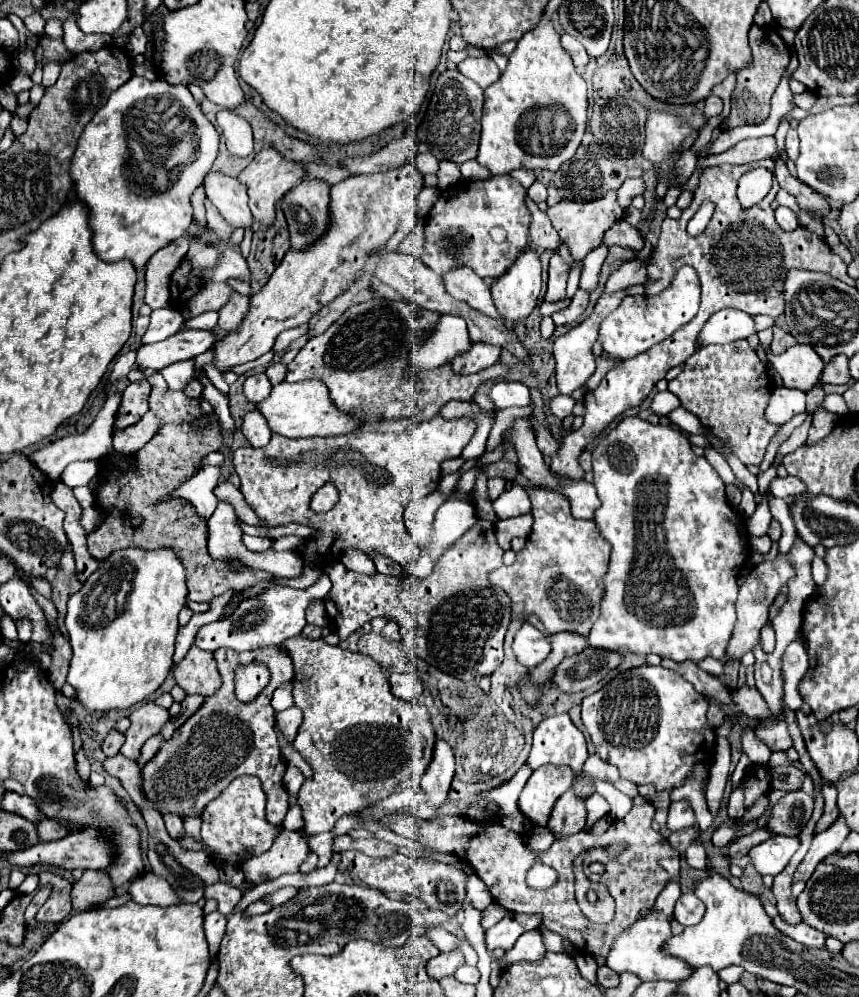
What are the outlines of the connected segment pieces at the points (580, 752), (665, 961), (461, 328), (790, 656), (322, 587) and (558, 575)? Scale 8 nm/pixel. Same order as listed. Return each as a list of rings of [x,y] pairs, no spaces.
[[[557,714],[535,728],[527,766],[537,770],[543,764],[567,764],[581,776],[587,756],[583,732],[571,722],[569,714]]]
[[[673,878],[667,882],[667,886],[659,894],[659,898],[665,898],[665,902],[657,902],[647,916],[637,918],[627,930],[623,930],[615,938],[615,942],[607,954],[607,966],[611,970],[615,970],[617,974],[633,972],[641,980],[685,980],[691,974],[691,970],[687,970],[687,966],[683,966],[683,962],[679,962],[677,958],[667,958],[667,954],[661,952],[663,940],[667,940],[671,936],[669,920],[673,916],[673,906],[679,896],[681,896],[681,884],[679,884],[679,880]]]
[[[443,314],[435,332],[427,338],[423,346],[419,346],[411,356],[409,376],[415,376],[423,368],[437,368],[443,362],[453,360],[457,354],[465,352],[471,344],[465,320],[459,316]]]
[[[797,638],[791,642],[783,654],[783,692],[785,692],[785,704],[791,710],[799,710],[803,700],[799,694],[801,678],[805,678],[805,672],[809,670],[809,658],[807,658],[807,646],[803,638]]]
[[[325,574],[319,578],[317,584],[309,586],[307,590],[271,584],[259,596],[241,600],[241,604],[235,608],[235,612],[231,616],[215,620],[215,622],[199,628],[195,644],[209,652],[215,652],[219,648],[247,652],[247,650],[257,650],[257,648],[265,648],[265,646],[281,646],[285,640],[301,634],[301,630],[307,624],[305,610],[311,606],[313,600],[323,600],[329,590],[331,590],[331,580]]]
[[[535,490],[535,492],[529,494],[529,498],[531,498],[531,504],[533,504],[531,514],[533,514],[535,522],[533,522],[533,532],[531,532],[529,538],[527,538],[527,546],[517,554],[517,560],[515,560],[513,566],[501,566],[501,568],[497,568],[495,572],[491,572],[491,574],[489,574],[489,582],[491,582],[491,586],[503,588],[503,590],[507,592],[507,596],[511,598],[511,602],[521,602],[525,614],[537,614],[549,634],[569,630],[569,632],[577,632],[577,634],[587,636],[589,630],[591,630],[591,626],[593,626],[593,622],[599,618],[599,598],[601,598],[601,594],[603,594],[603,574],[607,572],[609,554],[611,554],[611,544],[609,544],[605,538],[601,538],[601,536],[597,534],[597,526],[595,526],[593,520],[577,520],[577,518],[571,516],[571,506],[569,506],[569,502],[567,502],[567,496],[563,496],[563,494],[559,494],[559,492]]]

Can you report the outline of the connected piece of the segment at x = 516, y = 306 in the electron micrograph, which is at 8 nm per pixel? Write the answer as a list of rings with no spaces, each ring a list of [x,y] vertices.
[[[525,246],[515,260],[515,266],[491,284],[493,302],[505,318],[505,326],[513,326],[531,314],[537,306],[541,290],[541,262],[535,246]]]

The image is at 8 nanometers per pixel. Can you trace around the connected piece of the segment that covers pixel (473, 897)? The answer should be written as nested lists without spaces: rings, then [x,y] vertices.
[[[469,876],[469,880],[467,880],[467,900],[477,910],[485,910],[491,904],[491,894],[489,894],[487,886],[475,876]]]

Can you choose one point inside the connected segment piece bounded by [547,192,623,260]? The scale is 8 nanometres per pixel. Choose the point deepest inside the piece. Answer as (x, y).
(581, 226)

